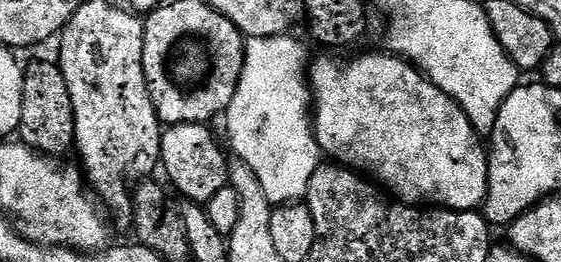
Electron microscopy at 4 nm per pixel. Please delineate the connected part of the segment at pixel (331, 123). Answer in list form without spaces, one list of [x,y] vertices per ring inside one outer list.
[[[392,54],[385,55],[361,55],[358,59],[353,59],[350,63],[340,63],[337,59],[317,59],[312,60],[307,72],[309,76],[309,86],[311,88],[311,118],[313,121],[313,132],[317,138],[317,143],[321,147],[322,156],[329,155],[334,164],[348,167],[362,176],[368,177],[374,184],[380,185],[392,198],[410,205],[432,205],[437,209],[447,211],[477,211],[484,204],[485,194],[489,188],[489,157],[486,144],[482,136],[478,135],[476,129],[471,125],[467,113],[447,93],[425,78],[412,63]]]

